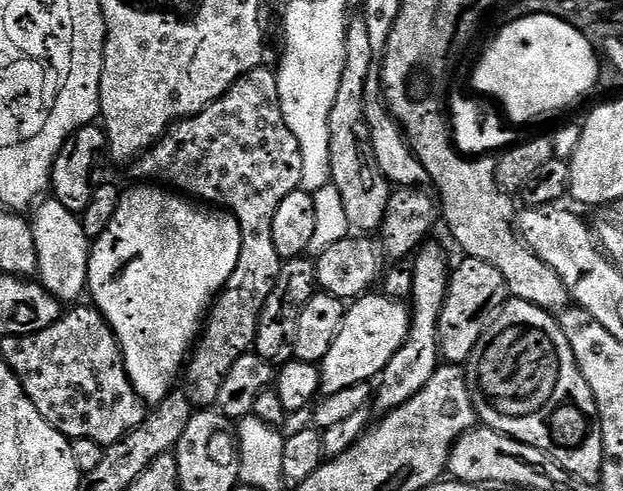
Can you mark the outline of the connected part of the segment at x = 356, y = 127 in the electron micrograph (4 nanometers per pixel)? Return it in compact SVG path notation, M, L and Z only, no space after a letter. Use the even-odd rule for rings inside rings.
M362 19L352 20L347 26L341 87L337 87L337 100L333 102L333 111L329 111L329 163L331 184L340 192L350 228L363 235L374 234L382 226L393 192L391 182L377 167L367 113L367 80L374 65L376 68L377 51L369 43L367 24Z

